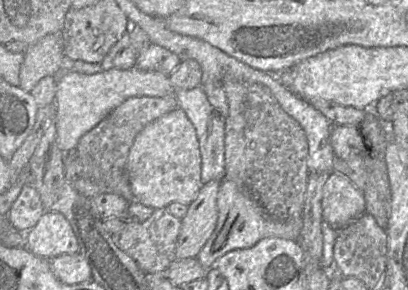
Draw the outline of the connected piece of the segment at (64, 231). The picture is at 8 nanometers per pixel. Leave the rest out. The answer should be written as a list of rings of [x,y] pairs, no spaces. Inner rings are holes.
[[[46,210],[37,224],[27,231],[26,247],[37,256],[46,259],[80,252],[78,240],[70,223],[62,213],[53,210]]]

